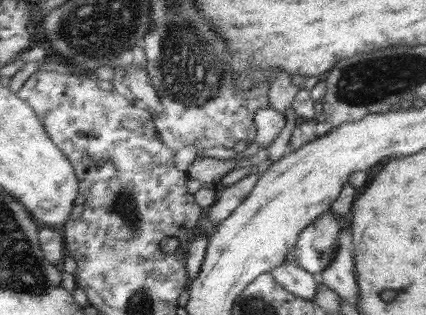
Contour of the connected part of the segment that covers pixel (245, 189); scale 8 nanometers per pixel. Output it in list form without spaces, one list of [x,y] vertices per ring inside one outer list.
[[[248,174],[219,193],[218,200],[208,212],[210,222],[217,226],[226,220],[250,196],[260,176],[261,174]]]

